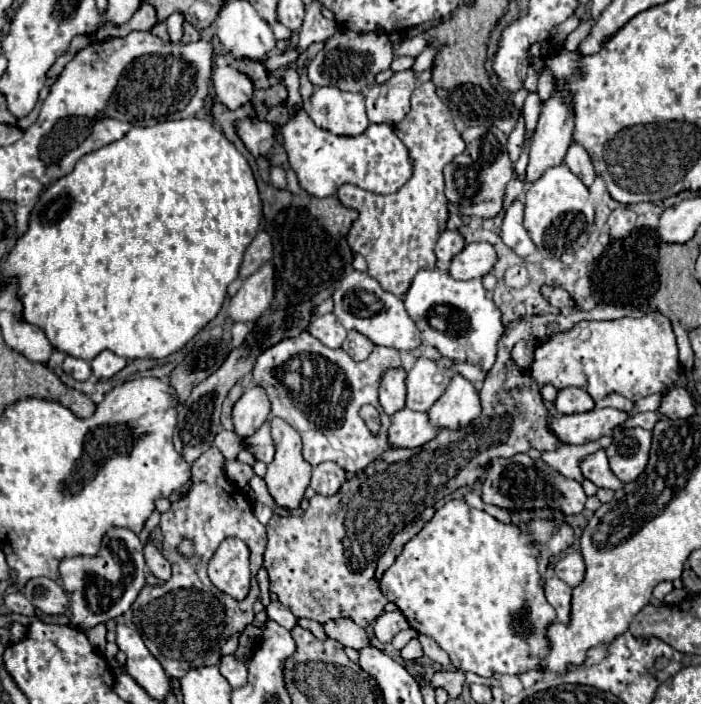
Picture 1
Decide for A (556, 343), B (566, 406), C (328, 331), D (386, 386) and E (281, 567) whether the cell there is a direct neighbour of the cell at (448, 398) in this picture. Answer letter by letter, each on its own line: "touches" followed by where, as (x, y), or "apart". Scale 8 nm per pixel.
A: apart
B: apart
C: apart
D: apart
E: touches (472, 421)

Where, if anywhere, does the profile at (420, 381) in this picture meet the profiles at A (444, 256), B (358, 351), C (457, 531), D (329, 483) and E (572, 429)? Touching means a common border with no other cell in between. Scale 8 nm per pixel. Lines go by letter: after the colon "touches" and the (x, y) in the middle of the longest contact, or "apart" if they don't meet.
A: apart
B: apart
C: apart
D: apart
E: apart

